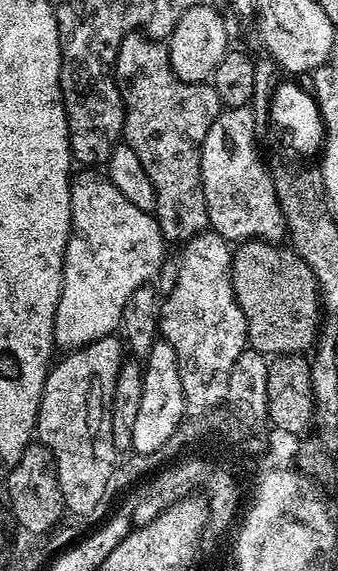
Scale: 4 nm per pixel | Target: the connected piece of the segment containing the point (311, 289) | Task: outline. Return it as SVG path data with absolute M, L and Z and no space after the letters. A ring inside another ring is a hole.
M249 239L240 242L231 256L231 288L245 313L247 342L250 350L268 357L310 352L321 326L320 294L313 271L290 246L279 246L283 245Z

